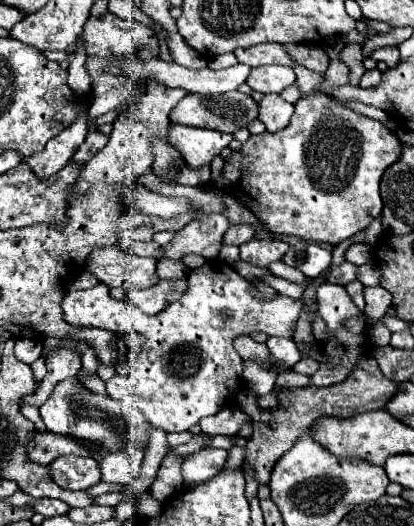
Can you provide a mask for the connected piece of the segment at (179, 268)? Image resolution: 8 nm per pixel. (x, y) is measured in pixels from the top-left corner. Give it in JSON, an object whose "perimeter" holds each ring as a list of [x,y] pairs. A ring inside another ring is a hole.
{"perimeter":[[[159,259],[157,263],[157,275],[159,279],[179,279],[185,277],[185,263],[173,261],[173,259]]]}

